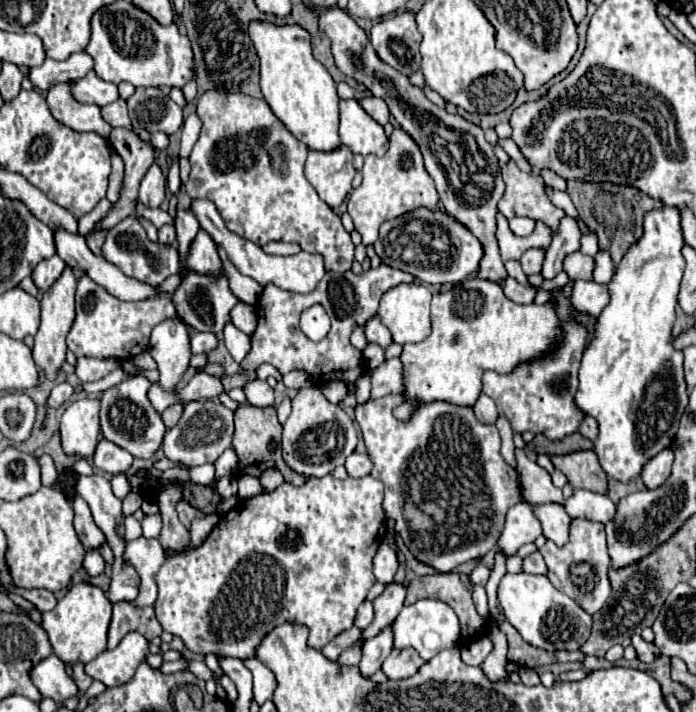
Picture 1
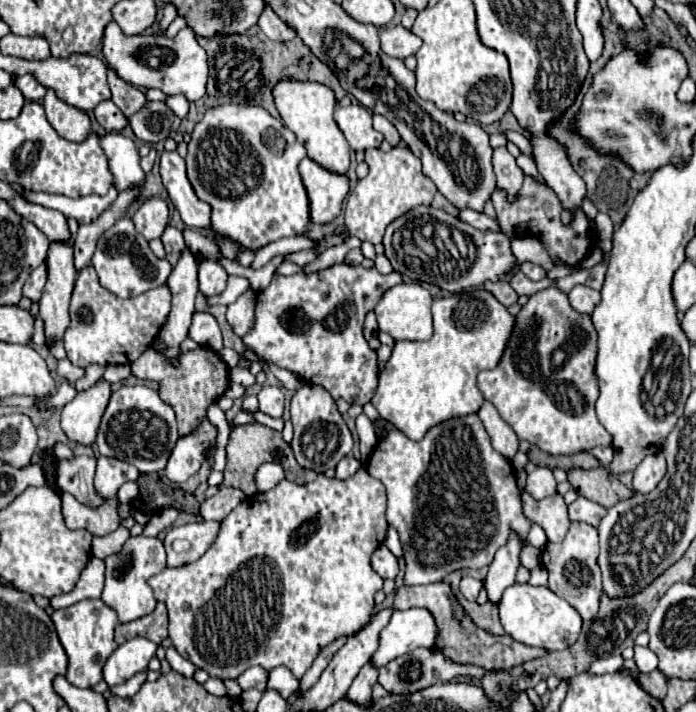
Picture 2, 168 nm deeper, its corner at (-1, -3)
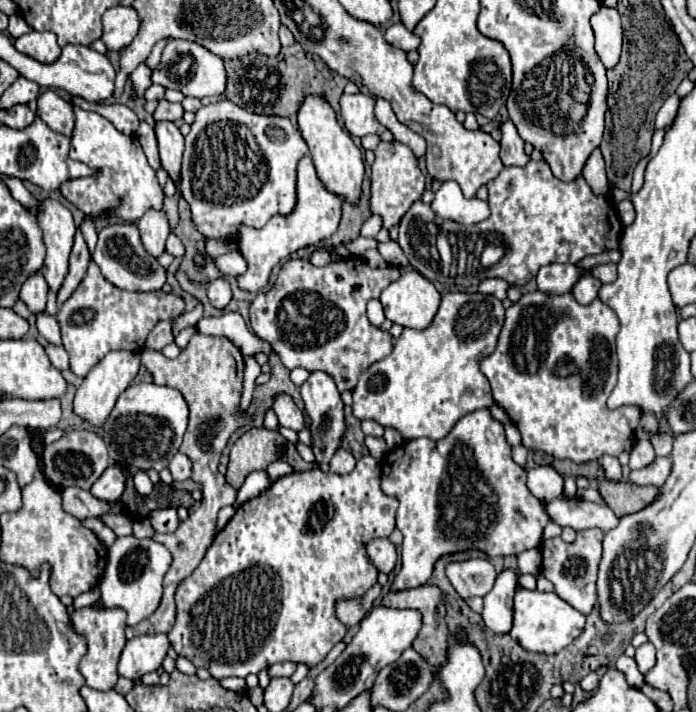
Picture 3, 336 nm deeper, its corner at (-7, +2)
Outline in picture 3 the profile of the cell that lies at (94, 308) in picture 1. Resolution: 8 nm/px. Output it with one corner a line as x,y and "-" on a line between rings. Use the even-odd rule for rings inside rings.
91,261
85,279
75,293
57,311
61,327
61,341
69,353
71,371
77,377
85,377
95,363
99,363
109,351
141,351
149,331
163,319
175,319
183,311
181,297
163,291
129,293
103,279
99,267

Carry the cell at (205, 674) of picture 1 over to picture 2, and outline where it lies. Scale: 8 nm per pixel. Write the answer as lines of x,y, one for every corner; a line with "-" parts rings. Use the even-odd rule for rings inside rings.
169,646
167,648
167,660
169,660
169,664
171,664
171,668
175,670
175,672
179,672
179,674
183,674
183,676
187,676
187,678
191,678
193,674
195,674
195,664
191,662
191,660
187,660
187,658
183,658
173,646

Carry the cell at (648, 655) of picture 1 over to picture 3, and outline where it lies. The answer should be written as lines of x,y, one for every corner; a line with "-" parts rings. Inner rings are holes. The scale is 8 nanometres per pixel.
645,643
637,649
637,655
635,655
635,663
639,667
641,673
647,673
653,665
655,665
655,647
651,643

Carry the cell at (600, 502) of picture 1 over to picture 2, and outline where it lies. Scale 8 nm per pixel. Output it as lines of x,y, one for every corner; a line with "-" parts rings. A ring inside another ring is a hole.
579,496
575,502
569,504
569,518
579,520
579,522
587,522
591,526
599,526
605,512
607,510
601,504
593,502
593,500
587,500
583,496

